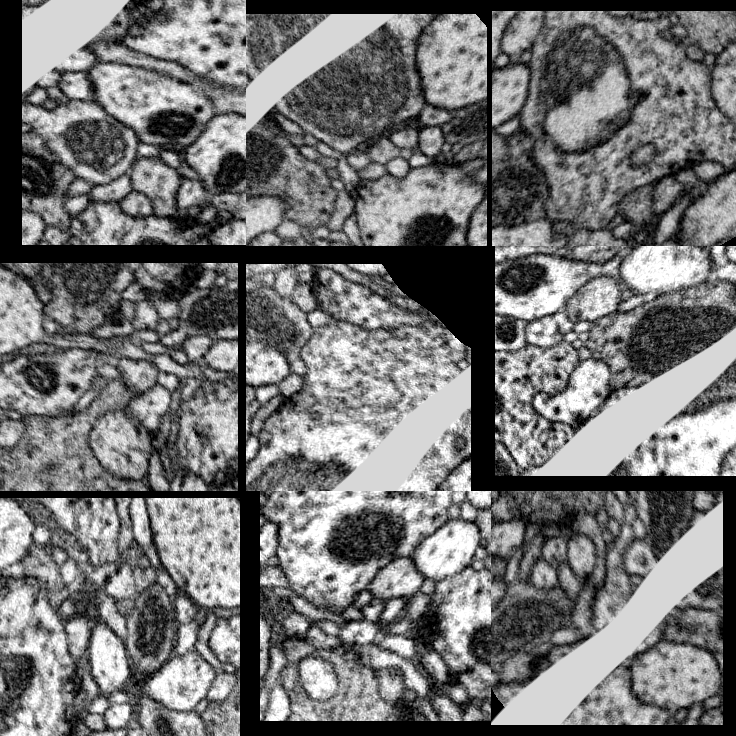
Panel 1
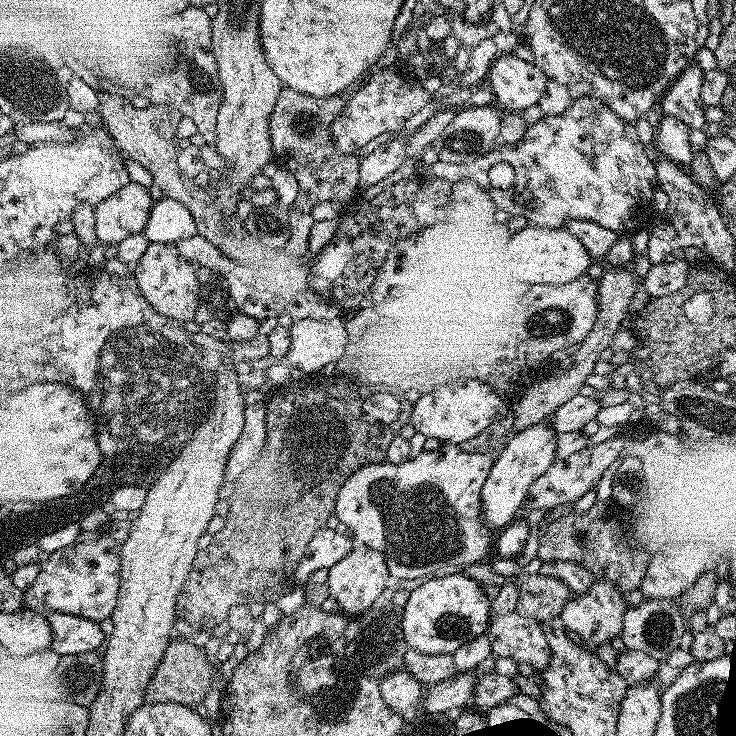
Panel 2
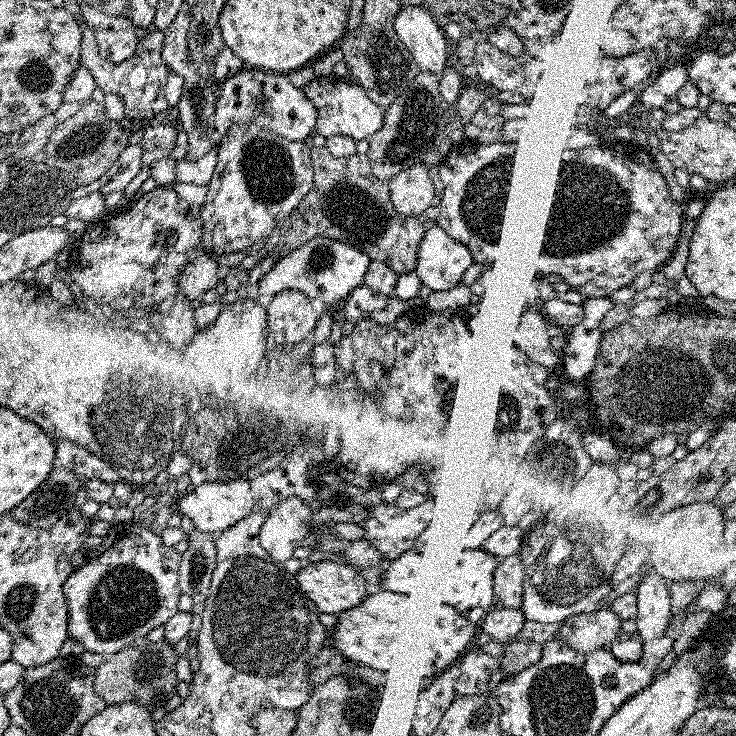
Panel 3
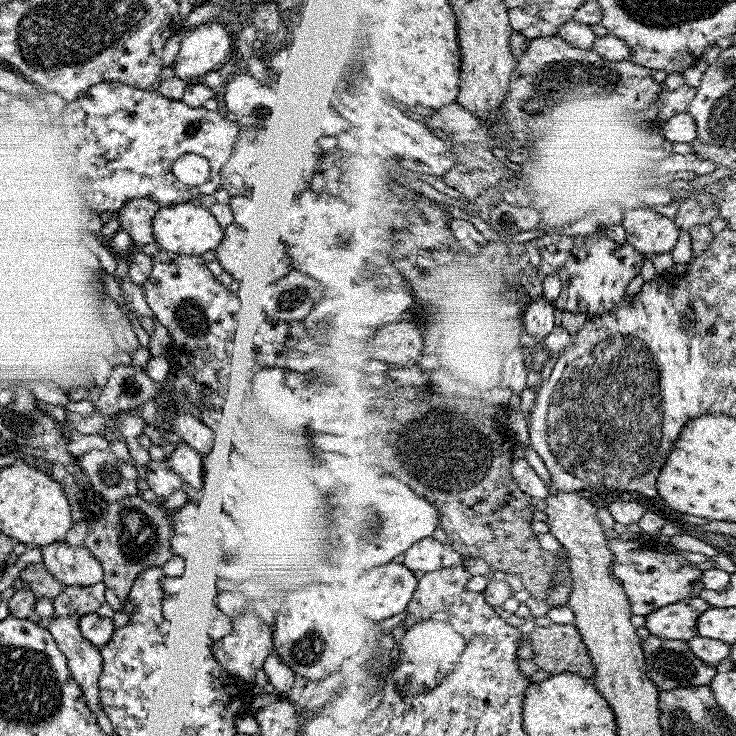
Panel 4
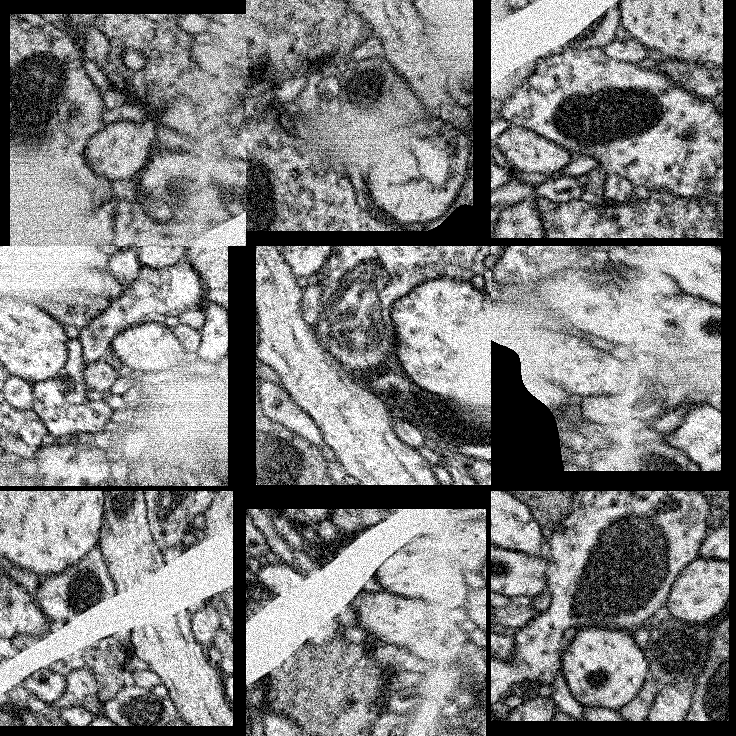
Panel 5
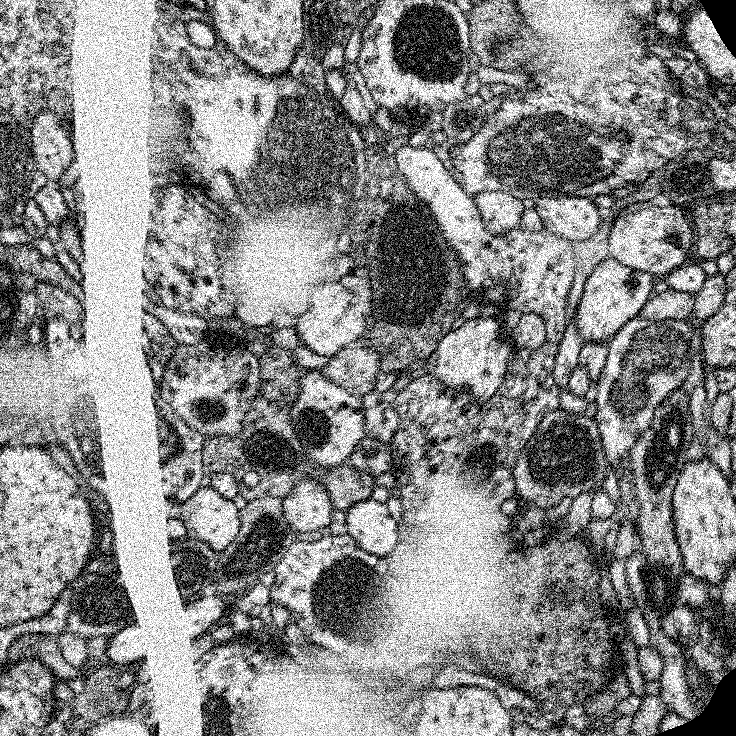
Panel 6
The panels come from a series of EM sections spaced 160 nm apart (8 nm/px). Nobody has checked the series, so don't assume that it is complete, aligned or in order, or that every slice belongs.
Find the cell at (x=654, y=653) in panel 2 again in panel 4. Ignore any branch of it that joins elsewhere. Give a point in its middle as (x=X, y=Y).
(x=85, y=600)

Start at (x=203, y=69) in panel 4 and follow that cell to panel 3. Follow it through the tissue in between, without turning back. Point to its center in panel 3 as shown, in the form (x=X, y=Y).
(x=417, y=29)

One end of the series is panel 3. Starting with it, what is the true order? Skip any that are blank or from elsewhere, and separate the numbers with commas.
3, 6, 1, 4, 2, 5

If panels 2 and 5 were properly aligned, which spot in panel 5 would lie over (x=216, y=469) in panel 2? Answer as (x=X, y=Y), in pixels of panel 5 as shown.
(x=330, y=422)

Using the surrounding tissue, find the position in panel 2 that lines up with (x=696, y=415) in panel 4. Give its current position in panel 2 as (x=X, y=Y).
(x=53, y=387)

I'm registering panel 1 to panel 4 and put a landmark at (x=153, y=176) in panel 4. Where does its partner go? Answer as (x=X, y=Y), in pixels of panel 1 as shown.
(x=379, y=527)

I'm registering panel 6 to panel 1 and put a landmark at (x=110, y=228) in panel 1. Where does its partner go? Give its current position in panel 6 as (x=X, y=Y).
(x=732, y=339)

